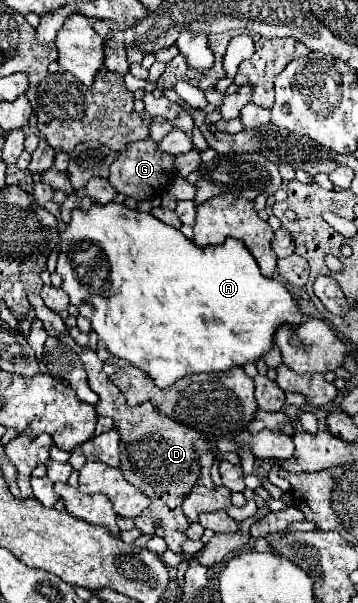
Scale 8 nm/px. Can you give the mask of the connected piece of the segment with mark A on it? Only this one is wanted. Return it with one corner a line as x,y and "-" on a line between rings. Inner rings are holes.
121,203
93,205
87,213
73,211
69,227
61,233
57,273
63,277
63,291
79,313
91,321
107,351
145,371
157,387
169,387
191,373
229,371
259,361
275,345
275,333
281,325
299,327
303,319
295,297
281,281
261,275
255,257
243,241
229,237
223,245
195,247
179,229
157,221
151,213
127,209
-
97,251
107,259
107,281
99,271
91,271
85,277
77,275
77,267
93,263

